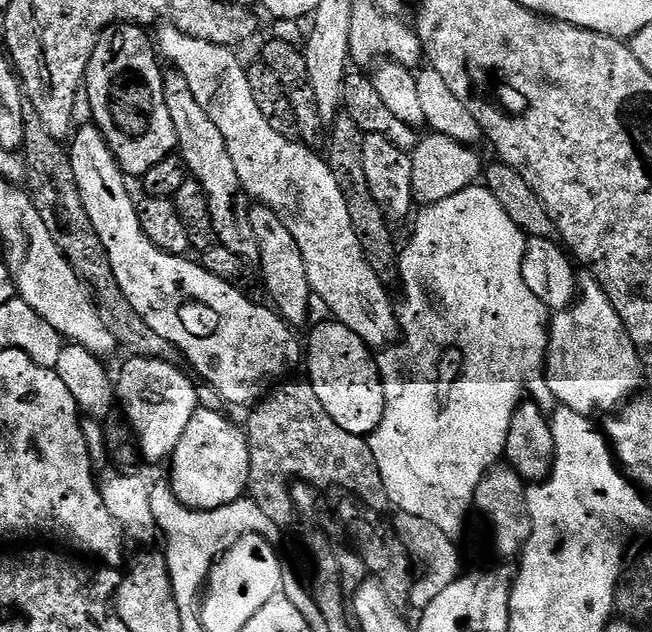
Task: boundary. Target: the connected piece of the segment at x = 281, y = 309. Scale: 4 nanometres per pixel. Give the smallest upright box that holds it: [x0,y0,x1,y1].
[248,203,313,326]

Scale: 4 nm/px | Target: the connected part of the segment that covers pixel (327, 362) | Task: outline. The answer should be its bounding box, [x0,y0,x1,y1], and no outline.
[306,318,384,437]

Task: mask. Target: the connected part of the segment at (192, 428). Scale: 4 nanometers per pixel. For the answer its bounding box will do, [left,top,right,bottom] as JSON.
[170,407,250,512]

